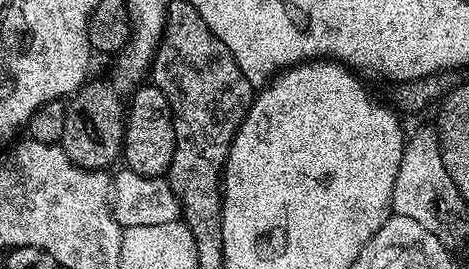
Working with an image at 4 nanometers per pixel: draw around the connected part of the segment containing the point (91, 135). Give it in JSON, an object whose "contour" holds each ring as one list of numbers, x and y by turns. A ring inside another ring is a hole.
{"contour":[[102,79,95,83,87,81,66,103,66,124,60,146,78,167,89,171,106,171,115,166,114,162,119,162,125,132,124,99,118,96,117,89]]}

